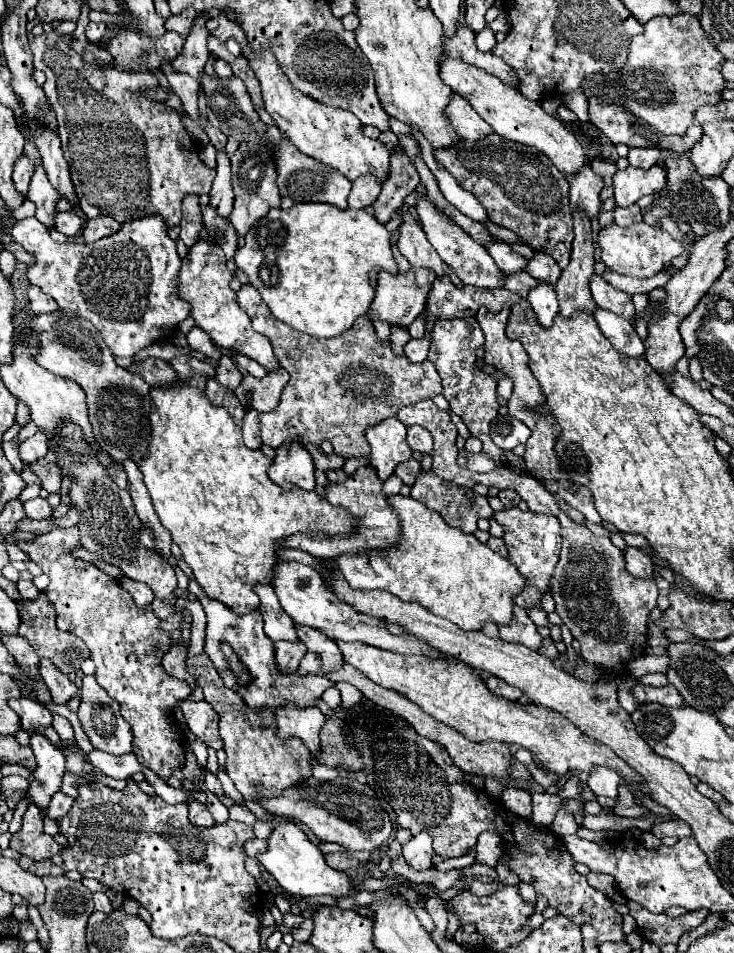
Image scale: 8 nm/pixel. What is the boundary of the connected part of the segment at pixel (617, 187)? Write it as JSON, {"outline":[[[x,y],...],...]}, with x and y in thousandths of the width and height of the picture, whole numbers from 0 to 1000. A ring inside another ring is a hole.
{"outline":[[[891,173],[886,177],[856,175],[837,184],[837,209],[842,217],[858,217],[872,207],[896,203],[907,196],[907,177]]]}

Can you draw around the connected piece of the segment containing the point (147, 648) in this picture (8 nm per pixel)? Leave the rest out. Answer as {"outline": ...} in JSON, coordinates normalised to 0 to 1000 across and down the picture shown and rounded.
{"outline":[[[79,553],[63,561],[49,563],[44,570],[27,568],[22,570],[30,578],[38,580],[38,584],[57,597],[60,603],[65,603],[68,612],[57,618],[57,622],[65,626],[68,635],[76,639],[76,658],[84,662],[95,662],[106,666],[123,681],[123,692],[131,698],[131,715],[136,721],[155,731],[155,736],[163,740],[163,748],[172,754],[172,759],[180,765],[183,771],[183,792],[191,799],[191,803],[207,807],[218,817],[229,820],[229,815],[240,809],[248,807],[253,801],[252,772],[244,761],[237,757],[237,740],[251,736],[262,723],[256,721],[253,715],[232,710],[223,700],[221,700],[221,689],[232,681],[232,664],[218,664],[218,652],[207,645],[207,639],[188,637],[185,631],[172,622],[158,608],[150,603],[139,601],[134,595],[101,587],[95,578],[101,574],[109,574],[106,570],[106,553]]]}

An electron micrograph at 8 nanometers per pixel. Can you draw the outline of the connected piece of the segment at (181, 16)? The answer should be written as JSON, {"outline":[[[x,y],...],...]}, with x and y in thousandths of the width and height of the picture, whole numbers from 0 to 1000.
{"outline":[[[253,7],[248,14],[240,14],[240,16],[232,16],[229,20],[226,20],[226,24],[223,24],[223,28],[226,30],[232,30],[232,33],[243,33],[251,41],[256,39],[256,35],[259,35],[259,28],[262,28],[262,24],[264,24],[264,20],[267,20],[267,12],[264,12],[264,7]]]}

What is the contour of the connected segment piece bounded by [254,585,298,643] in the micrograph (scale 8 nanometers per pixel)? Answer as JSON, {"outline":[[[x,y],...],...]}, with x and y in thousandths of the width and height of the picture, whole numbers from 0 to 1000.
{"outline":[[[349,614],[349,624],[354,626],[354,643],[360,650],[360,664],[371,673],[395,673],[403,675],[406,666],[401,660],[401,652],[381,637],[381,631],[368,614]]]}

